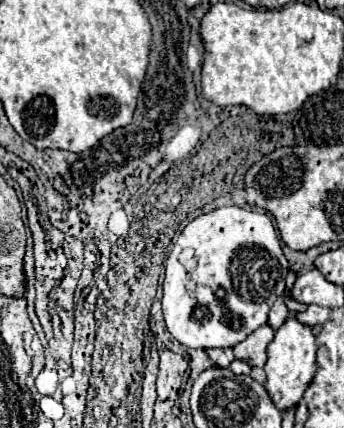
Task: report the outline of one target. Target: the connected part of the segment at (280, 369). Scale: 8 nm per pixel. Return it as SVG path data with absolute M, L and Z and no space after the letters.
M288 318L278 330L274 340L268 344L268 362L264 366L264 372L268 376L264 388L268 390L272 402L278 410L288 410L296 406L308 388L310 380L316 374L316 338L310 330L310 326L304 326L296 318Z

